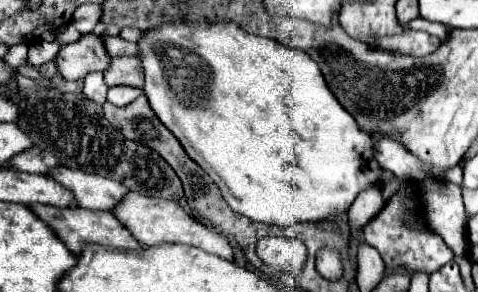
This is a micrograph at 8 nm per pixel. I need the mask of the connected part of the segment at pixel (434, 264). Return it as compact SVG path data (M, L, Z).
M401 199L389 201L383 207L383 211L365 225L365 239L381 253L387 269L397 269L401 265L401 267L407 267L411 273L415 271L433 273L435 269L441 269L445 263L449 263L455 253L445 245L445 241L437 233L431 233L429 229L421 233L421 231L411 231L407 227L405 217L409 215L411 207L413 205L409 201L401 201Z

